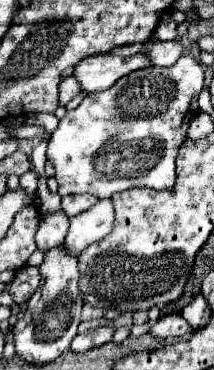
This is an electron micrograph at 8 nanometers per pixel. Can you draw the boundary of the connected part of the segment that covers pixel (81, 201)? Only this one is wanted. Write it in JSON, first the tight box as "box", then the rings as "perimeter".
{"box":[61,193,97,217],"perimeter":[[[83,193],[83,195],[67,195],[67,197],[61,199],[61,207],[69,217],[75,217],[77,213],[83,213],[83,209],[93,207],[95,201],[97,201],[97,197],[87,195],[87,193]]]}

